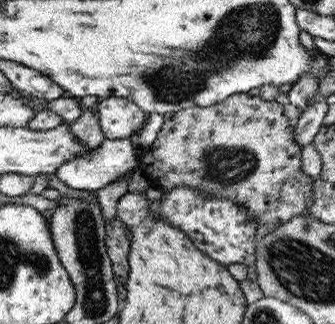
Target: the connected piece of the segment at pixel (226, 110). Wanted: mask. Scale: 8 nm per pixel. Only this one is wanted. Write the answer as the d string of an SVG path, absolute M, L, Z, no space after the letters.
M235 93L226 100L220 101L218 104L212 104L210 107L181 109L174 114L170 121L164 123L158 139L148 147L142 146L138 167L146 173L151 185L165 191L182 185L184 188L192 188L192 190L198 190L198 192L204 192L204 194L210 194L210 196L216 196L216 198L233 199L237 201L238 205L249 211L249 214L259 226L266 225L271 231L281 227L282 223L290 221L293 217L302 216L307 211L307 207L313 205L314 191L312 191L312 186L314 186L314 183L312 183L312 177L302 171L302 155L300 153L302 153L302 149L294 141L294 127L284 117L284 107L280 103L276 100L266 101L255 93Z

